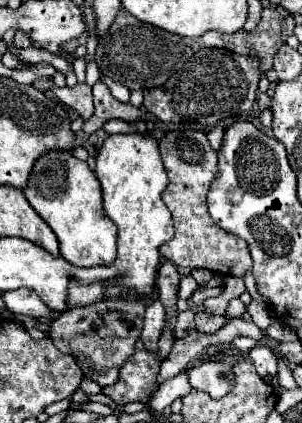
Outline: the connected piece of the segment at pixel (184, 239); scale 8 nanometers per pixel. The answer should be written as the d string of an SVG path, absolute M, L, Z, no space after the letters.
M173 129L161 137L159 151L171 179L171 185L163 193L163 201L173 213L175 223L173 239L159 247L161 255L169 259L175 267L197 267L237 277L249 275L253 263L247 251L247 243L241 237L217 227L207 211L207 191L217 173L217 151L211 149L207 135L195 129Z

